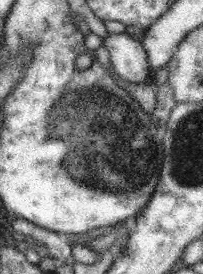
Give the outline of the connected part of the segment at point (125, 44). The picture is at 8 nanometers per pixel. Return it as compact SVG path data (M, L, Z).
M107 34L102 45L108 50L110 67L126 82L151 82L153 71L141 42L120 34Z

